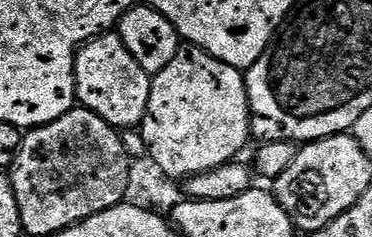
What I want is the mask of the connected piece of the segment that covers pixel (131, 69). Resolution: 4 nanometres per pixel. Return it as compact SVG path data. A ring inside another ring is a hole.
M109 30L103 36L95 36L76 53L76 99L79 107L89 108L98 118L105 120L111 128L117 130L136 130L146 118L146 106L150 106L150 90L152 77L138 62L134 62L134 54L126 50L122 38L115 31Z

